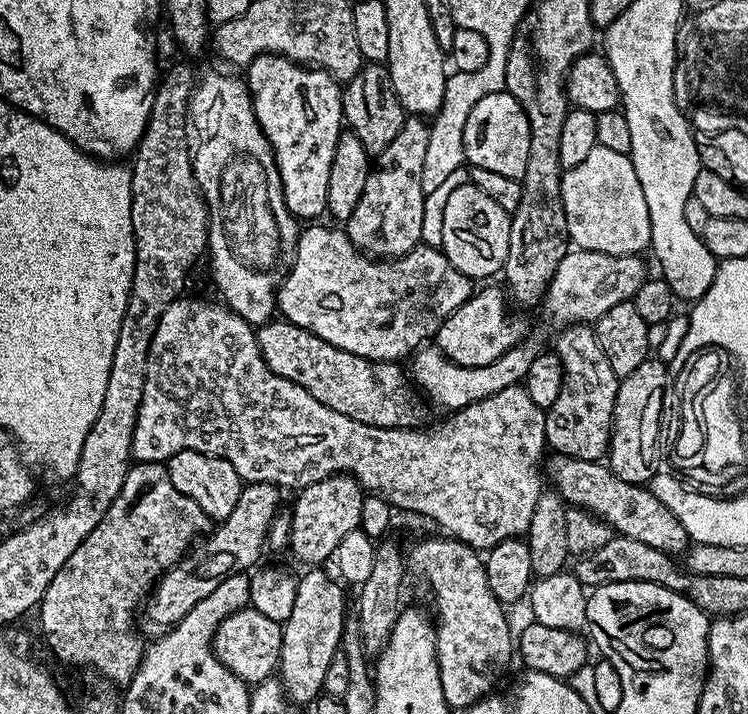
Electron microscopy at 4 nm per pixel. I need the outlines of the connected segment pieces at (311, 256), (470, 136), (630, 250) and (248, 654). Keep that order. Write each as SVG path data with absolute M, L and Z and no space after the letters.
M308 226L304 232L304 237L296 244L296 261L292 264L292 269L288 272L288 277L283 277L282 283L278 288L278 312L281 317L287 319L290 324L297 324L299 328L303 328L306 332L312 332L318 338L328 340L330 346L338 346L344 348L350 354L358 354L359 356L367 356L369 358L396 358L392 356L409 355L408 348L416 350L425 342L431 341L434 334L440 329L440 323L444 321L450 314L454 314L454 310L458 310L458 306L462 306L465 300L469 300L474 294L473 281L467 276L463 276L451 262L444 257L443 251L433 250L431 247L415 247L409 250L405 256L397 256L395 258L376 259L357 248L353 244L352 239L343 231L340 232L336 228L312 228L316 226Z
M507 90L486 94L478 101L478 106L470 110L470 118L466 118L462 134L464 158L472 168L491 170L523 181L530 155L530 138L530 124L517 99Z
M597 146L578 166L563 173L561 194L568 239L576 248L611 256L635 256L651 245L650 210L646 210L646 194L642 194L642 182L634 174L631 155Z
M249 606L230 614L230 618L220 623L212 636L212 648L216 659L222 662L224 668L230 669L233 676L242 678L249 686L255 686L279 669L283 633L282 625L274 622L274 618L266 618L266 614L258 614L258 610Z

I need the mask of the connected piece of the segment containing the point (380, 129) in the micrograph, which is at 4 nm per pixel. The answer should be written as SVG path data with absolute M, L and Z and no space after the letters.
M365 63L355 78L347 81L342 99L343 119L347 127L360 139L369 157L379 156L382 150L386 150L386 146L390 146L390 142L394 142L406 119L404 107L398 102L398 94L394 94L387 67L384 64Z

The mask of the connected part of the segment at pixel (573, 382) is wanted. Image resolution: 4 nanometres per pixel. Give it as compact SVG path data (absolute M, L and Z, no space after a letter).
M576 322L563 329L554 345L564 367L564 381L554 406L546 412L544 439L553 453L579 460L603 461L612 442L612 415L620 380L610 370L595 331L587 323Z

